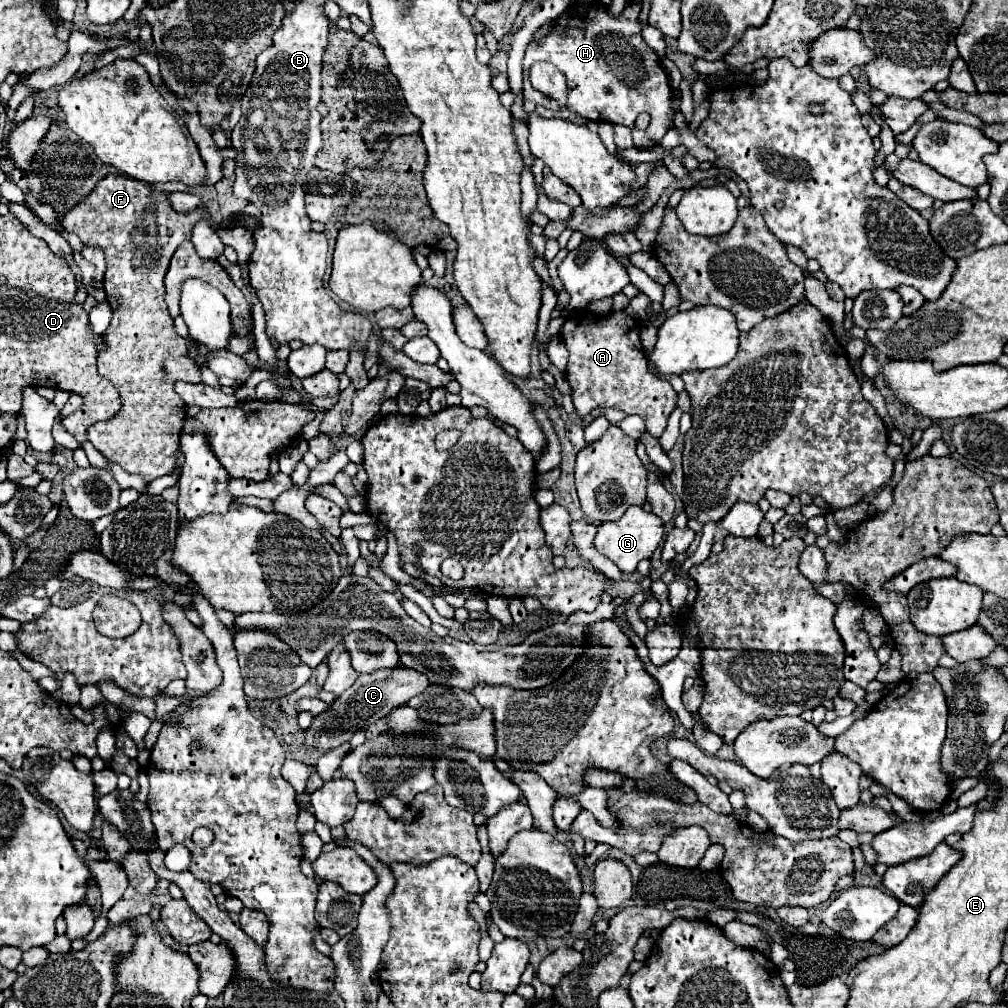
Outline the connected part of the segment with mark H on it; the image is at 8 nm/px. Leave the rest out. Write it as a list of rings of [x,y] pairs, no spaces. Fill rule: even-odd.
[[[574,1],[560,17],[556,17],[548,35],[538,41],[530,41],[522,59],[524,99],[558,111],[558,103],[530,85],[528,71],[536,61],[554,63],[568,79],[568,109],[580,113],[588,121],[610,121],[626,125],[632,131],[634,145],[638,149],[656,147],[660,139],[672,129],[672,91],[666,71],[658,55],[644,43],[642,27],[638,23],[638,3],[626,3],[624,11],[614,17],[606,5]],[[640,113],[650,115],[646,129],[634,129]]]

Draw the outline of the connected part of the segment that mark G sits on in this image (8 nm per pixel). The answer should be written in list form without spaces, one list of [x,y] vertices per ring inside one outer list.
[[[630,507],[618,521],[608,521],[598,527],[598,533],[594,537],[594,545],[604,557],[614,561],[620,567],[620,571],[632,573],[632,571],[636,571],[636,565],[642,559],[652,557],[658,543],[662,541],[662,533],[664,533],[662,521],[656,515],[644,511],[642,507]]]

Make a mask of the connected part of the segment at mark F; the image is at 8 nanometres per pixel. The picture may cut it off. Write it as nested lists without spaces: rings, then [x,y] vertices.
[[[110,173],[62,221],[66,231],[76,233],[88,245],[102,247],[106,255],[104,291],[112,307],[112,321],[102,335],[104,345],[98,353],[98,371],[118,387],[122,411],[112,421],[94,423],[88,429],[88,439],[112,463],[146,481],[176,471],[186,405],[174,391],[174,383],[202,383],[198,365],[188,357],[186,339],[178,337],[166,309],[164,275],[170,259],[176,247],[192,237],[192,227],[201,219],[209,222],[224,245],[240,255],[242,267],[246,267],[254,250],[253,235],[248,229],[220,227],[205,207],[188,214],[176,213],[166,195],[154,191],[148,183]]]

